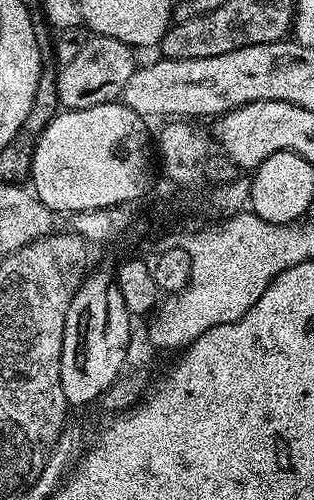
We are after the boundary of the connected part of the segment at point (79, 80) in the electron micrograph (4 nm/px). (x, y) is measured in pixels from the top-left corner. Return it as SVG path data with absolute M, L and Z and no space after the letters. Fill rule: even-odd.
M90 37L87 44L57 72L57 91L61 106L66 110L94 108L116 102L127 88L127 80L136 72L139 62L133 59L134 47L114 38Z

